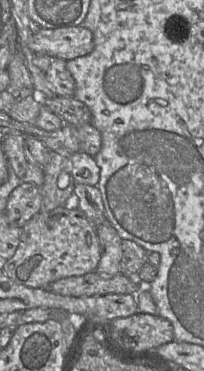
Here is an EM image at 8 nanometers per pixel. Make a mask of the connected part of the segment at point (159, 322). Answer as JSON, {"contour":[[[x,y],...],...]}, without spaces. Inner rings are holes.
{"contour":[[[136,313],[105,325],[115,344],[129,353],[153,353],[159,346],[174,341],[172,324],[159,315]]]}

